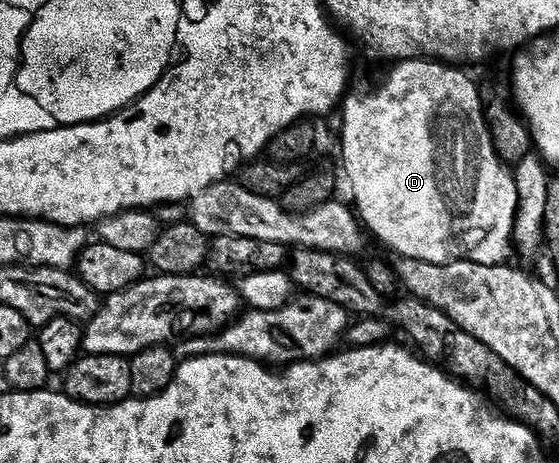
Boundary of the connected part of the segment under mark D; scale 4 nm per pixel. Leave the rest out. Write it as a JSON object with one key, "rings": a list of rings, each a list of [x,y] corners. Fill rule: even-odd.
{"rings":[[[431,59],[423,60],[402,60],[394,63],[393,68],[389,72],[389,77],[382,82],[381,88],[377,88],[374,92],[369,92],[366,96],[352,96],[352,94],[346,95],[343,100],[343,109],[345,108],[345,121],[341,124],[341,156],[345,159],[345,176],[349,179],[349,188],[353,191],[352,203],[355,205],[356,215],[359,217],[362,225],[370,233],[373,232],[390,248],[393,252],[398,252],[398,257],[407,260],[418,260],[419,262],[431,262],[432,264],[450,264],[453,260],[470,260],[476,264],[482,264],[483,266],[495,266],[496,264],[504,264],[510,258],[511,253],[514,251],[513,247],[513,226],[515,224],[515,218],[517,217],[517,191],[515,190],[515,182],[513,181],[513,173],[506,165],[501,163],[501,159],[497,156],[497,152],[493,149],[493,143],[491,142],[491,134],[489,133],[489,127],[485,125],[485,113],[483,111],[483,105],[481,102],[481,88],[478,85],[473,85],[473,80],[465,72],[460,72],[460,67],[450,66],[445,62],[438,62]]]}

